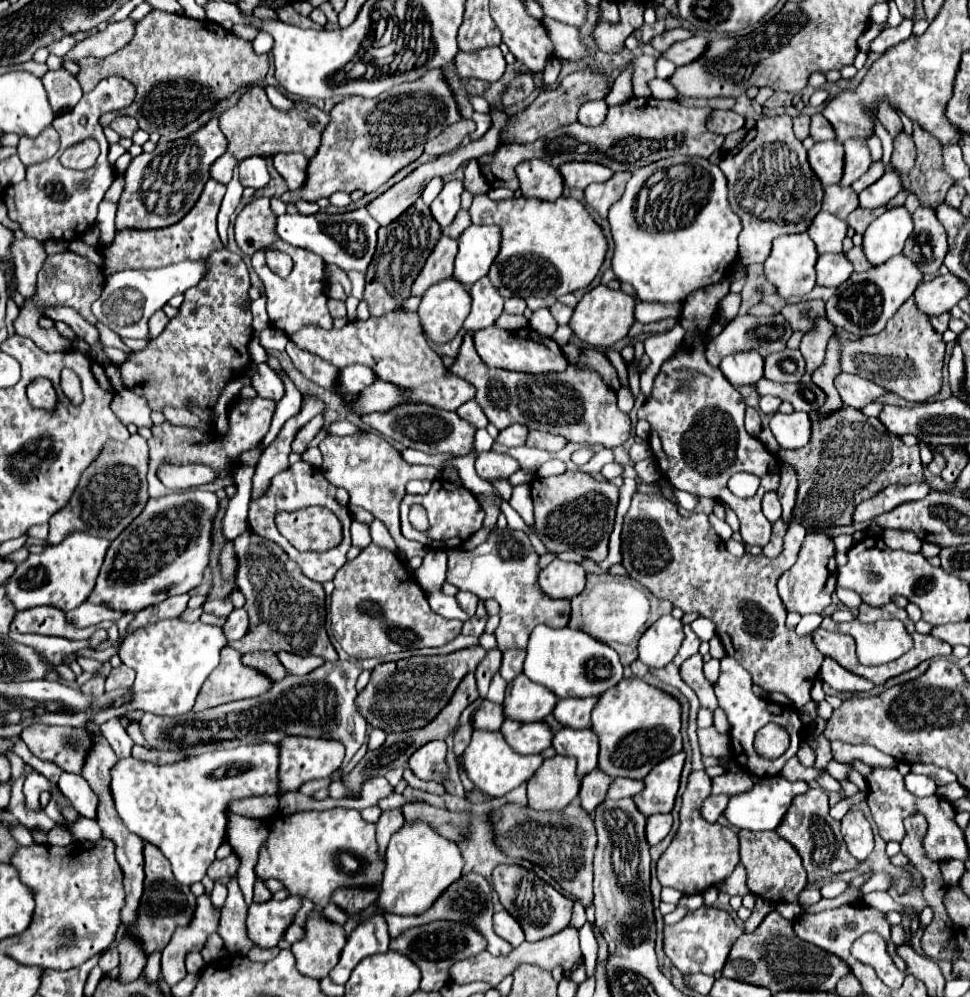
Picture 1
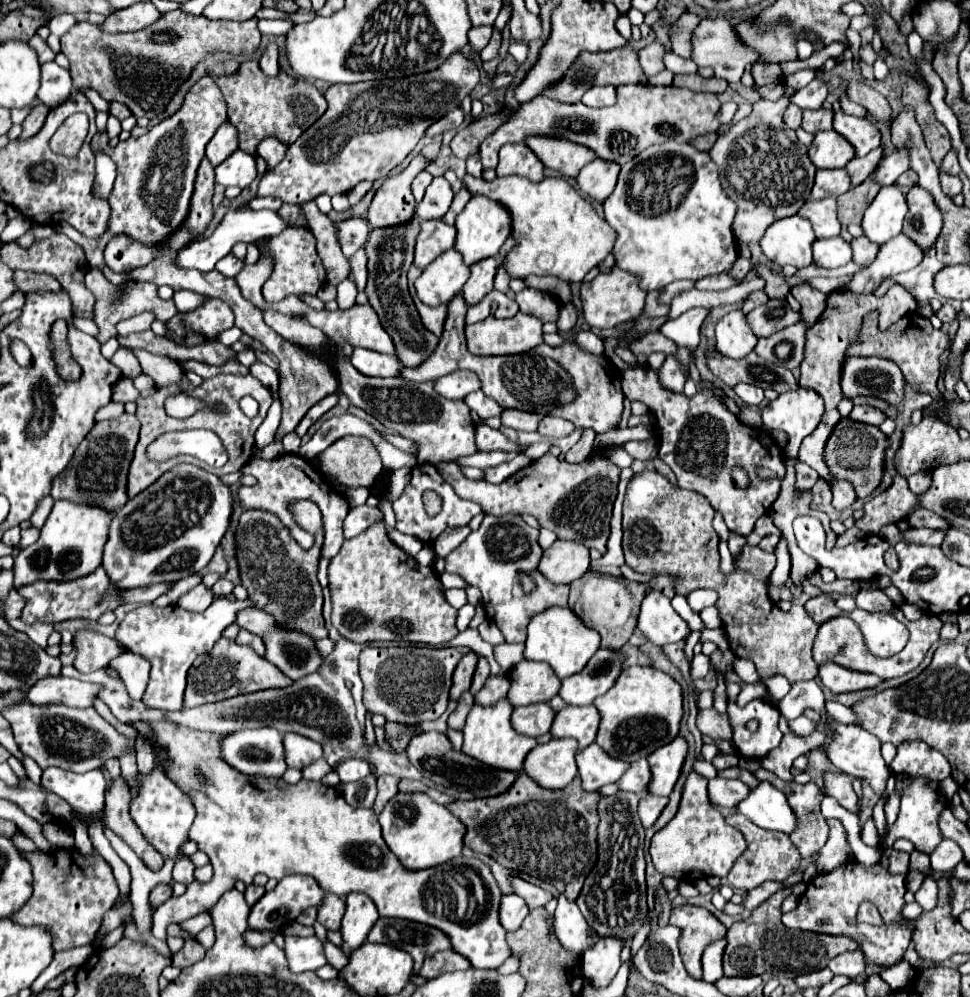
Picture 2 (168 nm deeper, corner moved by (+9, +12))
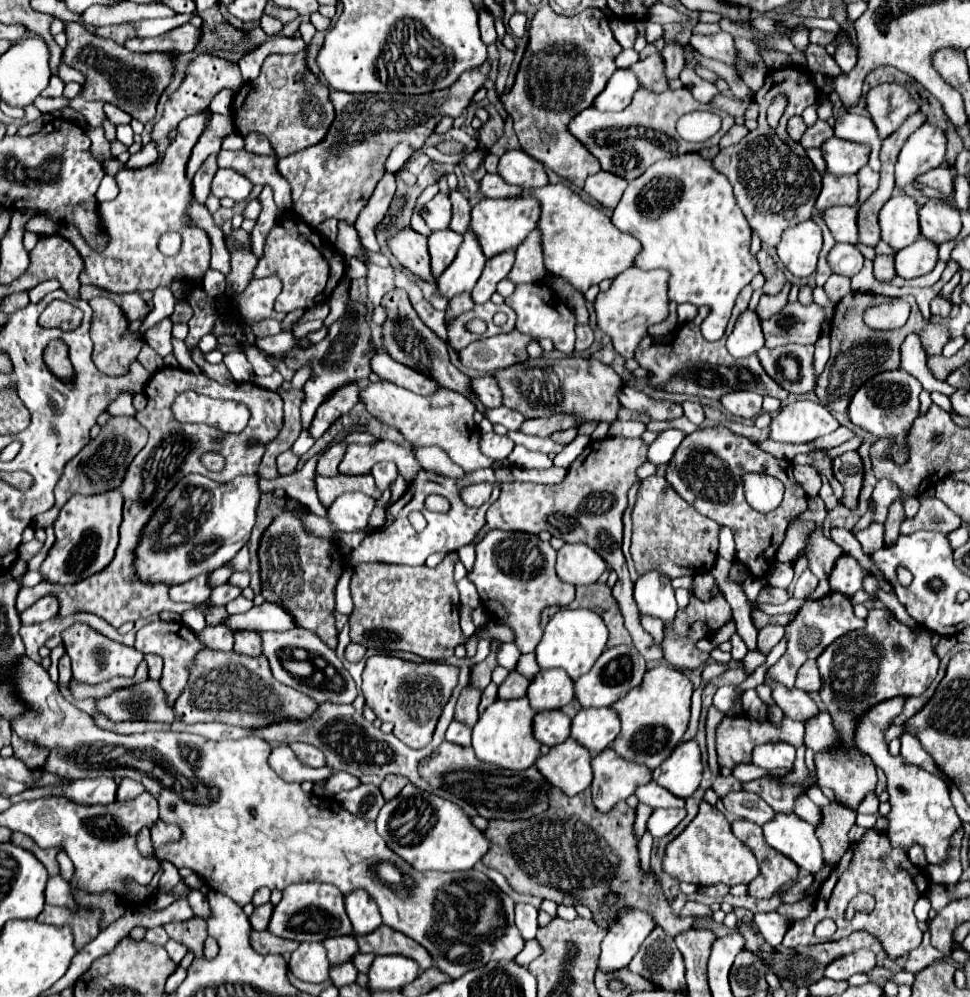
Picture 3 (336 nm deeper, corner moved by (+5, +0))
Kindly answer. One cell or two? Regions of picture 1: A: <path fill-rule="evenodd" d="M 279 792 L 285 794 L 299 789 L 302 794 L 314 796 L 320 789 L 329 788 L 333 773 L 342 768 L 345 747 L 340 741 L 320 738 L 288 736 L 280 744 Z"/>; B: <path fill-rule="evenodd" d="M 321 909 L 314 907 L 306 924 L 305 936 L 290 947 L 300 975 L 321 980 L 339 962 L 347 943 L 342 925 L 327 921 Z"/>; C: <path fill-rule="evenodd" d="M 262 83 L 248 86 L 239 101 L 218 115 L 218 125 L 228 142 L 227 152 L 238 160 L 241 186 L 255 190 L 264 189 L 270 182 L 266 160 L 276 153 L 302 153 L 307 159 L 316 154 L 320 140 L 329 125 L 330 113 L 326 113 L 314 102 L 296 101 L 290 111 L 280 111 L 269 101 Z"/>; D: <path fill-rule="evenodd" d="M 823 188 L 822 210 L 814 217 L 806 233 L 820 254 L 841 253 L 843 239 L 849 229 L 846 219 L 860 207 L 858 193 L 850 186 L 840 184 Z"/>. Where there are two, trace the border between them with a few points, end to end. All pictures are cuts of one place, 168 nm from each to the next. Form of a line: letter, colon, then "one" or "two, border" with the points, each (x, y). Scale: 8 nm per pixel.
A: two, border (331, 776), (307, 780), (299, 789)
B: one
C: two, border (265, 160), (261, 156), (253, 155), (238, 162)
D: two, border (821, 210), (832, 212), (845, 220)

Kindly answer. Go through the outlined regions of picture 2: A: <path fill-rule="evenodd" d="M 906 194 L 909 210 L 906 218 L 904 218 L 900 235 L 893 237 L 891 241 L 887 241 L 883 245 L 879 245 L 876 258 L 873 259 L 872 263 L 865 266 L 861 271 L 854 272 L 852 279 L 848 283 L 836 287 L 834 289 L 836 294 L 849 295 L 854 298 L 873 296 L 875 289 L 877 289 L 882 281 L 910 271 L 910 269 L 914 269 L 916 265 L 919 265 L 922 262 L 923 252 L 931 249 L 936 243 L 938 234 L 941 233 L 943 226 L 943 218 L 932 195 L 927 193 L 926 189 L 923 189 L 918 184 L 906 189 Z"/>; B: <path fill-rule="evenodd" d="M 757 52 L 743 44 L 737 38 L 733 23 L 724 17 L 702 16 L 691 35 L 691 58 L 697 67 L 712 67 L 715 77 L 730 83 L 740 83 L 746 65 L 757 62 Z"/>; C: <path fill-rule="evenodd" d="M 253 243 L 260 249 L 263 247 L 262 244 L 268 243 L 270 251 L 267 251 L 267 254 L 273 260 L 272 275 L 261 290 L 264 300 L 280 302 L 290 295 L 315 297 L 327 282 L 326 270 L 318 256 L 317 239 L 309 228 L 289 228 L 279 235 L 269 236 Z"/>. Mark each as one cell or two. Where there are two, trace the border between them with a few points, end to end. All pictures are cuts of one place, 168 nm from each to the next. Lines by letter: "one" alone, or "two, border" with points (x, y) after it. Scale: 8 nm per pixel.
A: two, border (901, 233), (912, 241), (923, 251)
B: one
C: one

